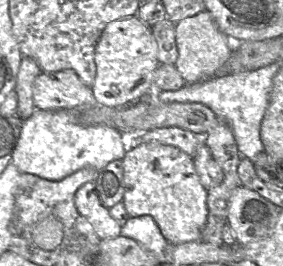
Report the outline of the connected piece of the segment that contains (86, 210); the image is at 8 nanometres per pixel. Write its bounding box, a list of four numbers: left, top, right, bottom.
[74,182,122,240]

